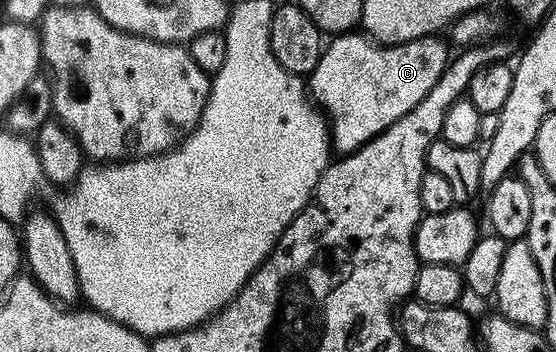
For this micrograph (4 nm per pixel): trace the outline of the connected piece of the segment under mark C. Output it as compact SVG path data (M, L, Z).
M364 32L337 34L324 47L324 54L312 70L306 85L310 97L330 123L330 146L337 155L353 154L359 146L366 144L374 136L378 136L394 120L406 116L434 84L438 84L438 76L442 76L445 66L450 61L449 43L443 42L440 36L429 36L401 42L399 46L386 46L368 37Z

